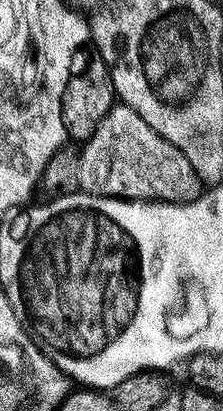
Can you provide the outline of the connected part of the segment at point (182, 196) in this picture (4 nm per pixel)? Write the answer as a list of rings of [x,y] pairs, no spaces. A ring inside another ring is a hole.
[[[118,102],[99,121],[99,129],[84,140],[79,157],[79,188],[86,195],[107,195],[110,199],[189,203],[203,193],[200,177],[187,157],[171,145],[135,109]]]

